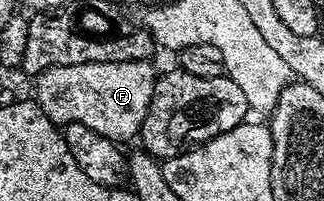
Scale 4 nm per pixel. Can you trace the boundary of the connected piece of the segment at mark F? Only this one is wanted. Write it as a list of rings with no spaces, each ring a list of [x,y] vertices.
[[[145,60],[46,68],[46,72],[35,75],[34,100],[58,128],[77,122],[120,144],[123,143],[123,138],[135,139],[146,120],[158,77],[157,71],[152,71],[152,64]]]

